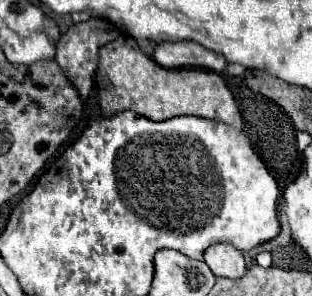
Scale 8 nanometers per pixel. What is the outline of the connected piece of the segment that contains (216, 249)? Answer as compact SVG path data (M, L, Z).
M214 244L206 250L204 262L210 266L216 278L242 278L246 272L246 262L240 250L230 244Z

